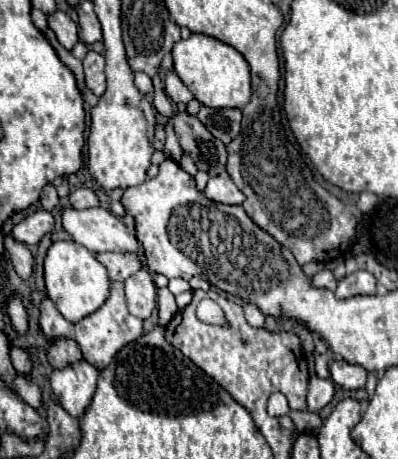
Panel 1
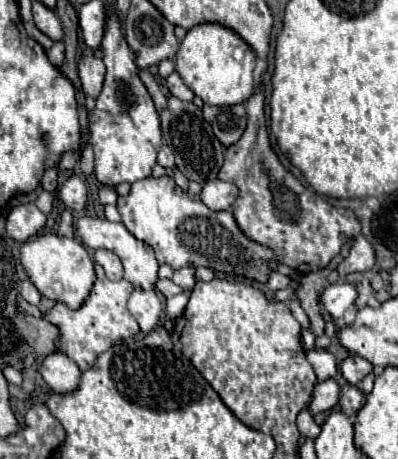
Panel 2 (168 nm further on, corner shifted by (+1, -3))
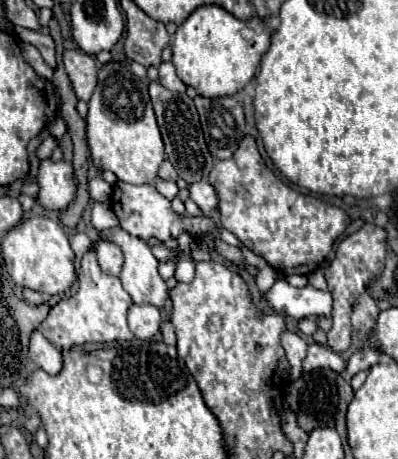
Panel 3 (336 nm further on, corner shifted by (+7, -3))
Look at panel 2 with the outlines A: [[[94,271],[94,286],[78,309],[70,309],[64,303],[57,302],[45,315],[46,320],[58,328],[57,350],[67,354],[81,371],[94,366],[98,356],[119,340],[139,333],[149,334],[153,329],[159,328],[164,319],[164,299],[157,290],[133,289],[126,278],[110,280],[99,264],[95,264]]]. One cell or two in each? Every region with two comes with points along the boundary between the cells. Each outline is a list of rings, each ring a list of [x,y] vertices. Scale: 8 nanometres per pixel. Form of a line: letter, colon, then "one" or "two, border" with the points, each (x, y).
A: two, border (133, 289), (126, 305), (141, 332)

